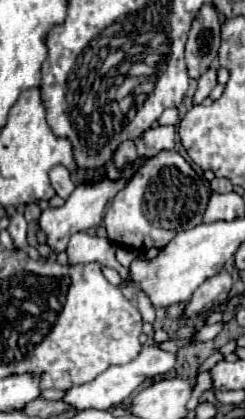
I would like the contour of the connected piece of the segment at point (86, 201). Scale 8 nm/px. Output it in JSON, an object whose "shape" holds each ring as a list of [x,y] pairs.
{"shape":[[[138,157],[134,159],[132,163],[128,163],[124,169],[120,169],[120,179],[112,181],[112,179],[106,179],[106,177],[100,177],[98,181],[86,181],[86,183],[80,183],[76,185],[74,193],[66,199],[66,203],[62,207],[48,207],[42,211],[40,215],[40,229],[48,235],[48,245],[60,253],[62,249],[66,249],[68,245],[68,239],[72,233],[78,233],[78,231],[86,231],[90,227],[98,227],[100,221],[104,219],[104,213],[106,213],[106,205],[116,197],[118,191],[122,191],[128,181],[132,179],[132,175],[148,161],[148,157]]]}

